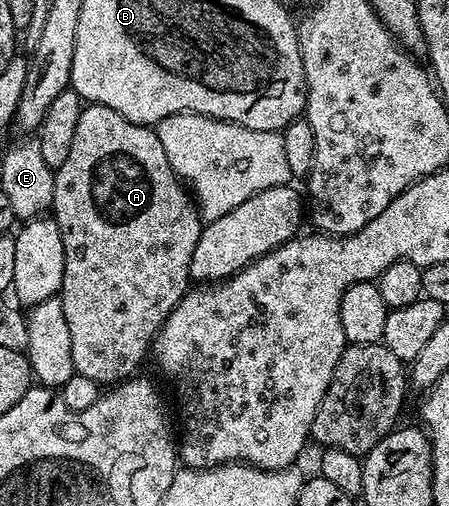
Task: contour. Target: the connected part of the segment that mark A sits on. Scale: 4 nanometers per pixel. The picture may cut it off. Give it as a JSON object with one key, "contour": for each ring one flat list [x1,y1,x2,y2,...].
{"contour":[[85,105,82,116,78,116,78,128,74,131,74,141,66,155,66,164,62,164,55,172,51,213,62,232,62,248,66,252,66,268,58,296,62,300,62,312,66,312,66,324,70,328,70,352,74,356,74,368,76,373,86,376,86,380,94,380,101,384,119,384,131,379,139,371,136,369,144,356,146,358,149,355,150,343,155,339,160,325,166,321,172,309,184,299,190,289,190,260,194,256,194,248,198,248,198,236,202,229,200,212,193,195,186,189,185,183,176,175,170,164,166,148,162,148,162,140,158,140,155,129,126,120,118,112,114,112,114,108]]}

